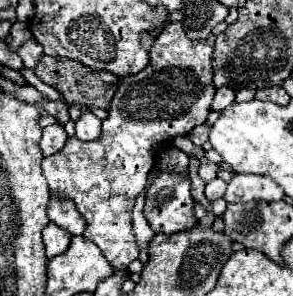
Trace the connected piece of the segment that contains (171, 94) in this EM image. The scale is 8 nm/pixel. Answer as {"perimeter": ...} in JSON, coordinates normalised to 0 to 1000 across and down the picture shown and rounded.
{"perimeter":[[[580,78],[560,91],[546,125],[526,139],[512,166],[512,213],[471,253],[444,253],[410,267],[403,307],[375,348],[369,402],[348,416],[341,476],[266,476],[232,470],[225,497],[143,544],[143,584],[164,611],[171,645],[205,666],[232,666],[259,686],[273,726],[294,740],[294,780],[280,801],[341,834],[348,861],[396,916],[430,916],[451,882],[471,875],[478,834],[457,801],[451,760],[451,706],[464,666],[498,632],[498,598],[532,544],[512,503],[532,490],[573,490],[601,456],[642,456],[669,422],[703,416],[717,382],[724,328],[737,301],[724,294],[724,159],[703,139],[648,139],[621,98],[621,78]]]}

